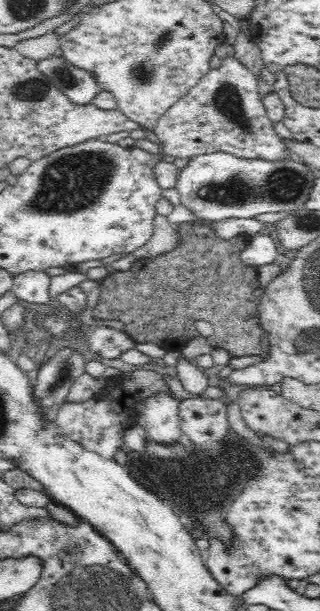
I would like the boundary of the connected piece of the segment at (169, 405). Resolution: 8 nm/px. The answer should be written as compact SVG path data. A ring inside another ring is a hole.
M154 395L137 403L137 423L144 428L147 439L157 444L174 445L183 434L178 427L178 401L172 395Z

